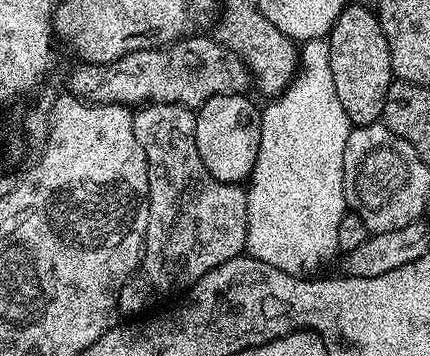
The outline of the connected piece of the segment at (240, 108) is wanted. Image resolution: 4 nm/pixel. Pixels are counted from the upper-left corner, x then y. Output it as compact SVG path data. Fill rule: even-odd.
M219 94L199 107L196 114L198 156L202 156L202 164L206 164L210 176L233 184L251 179L258 160L260 119L258 106L244 94Z

